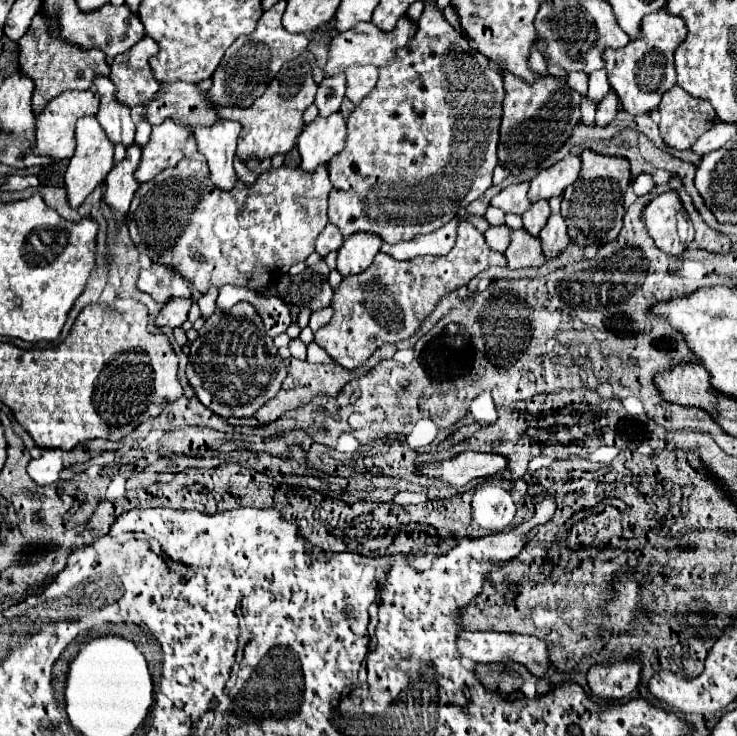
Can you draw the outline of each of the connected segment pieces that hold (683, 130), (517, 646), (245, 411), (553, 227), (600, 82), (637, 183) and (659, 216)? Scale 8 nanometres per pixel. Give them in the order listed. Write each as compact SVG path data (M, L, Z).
M678 84L670 88L666 96L662 96L658 108L660 134L668 146L674 146L678 150L690 148L718 122L718 114L708 100L690 96Z
M458 632L458 652L474 662L520 662L528 668L546 662L546 644L532 636L502 632Z
M238 302L232 306L230 312L220 312L216 310L204 324L204 328L198 332L200 336L192 342L190 354L188 354L188 368L186 368L186 378L190 386L194 388L198 400L208 406L212 412L218 416L230 418L230 416L252 416L266 400L274 398L278 394L278 388L282 386L282 380L286 378L286 370L278 368L276 364L276 346L272 338L264 332L264 324L258 314L252 314L244 322L244 302Z
M552 214L546 222L546 226L540 232L542 238L542 248L544 248L544 256L552 258L556 256L568 242L568 234L566 234L566 222L562 218L562 214Z
M598 70L598 72L592 72L590 74L590 86L588 86L588 96L594 100L594 102L600 102L610 90L610 84L608 84L608 76L606 76L606 70Z
M638 174L638 176L632 180L630 186L632 186L632 190L634 190L636 196L642 196L642 194L646 194L646 192L652 190L654 180L652 180L650 174Z
M676 190L654 196L640 218L656 246L668 254L682 254L694 240L694 226Z

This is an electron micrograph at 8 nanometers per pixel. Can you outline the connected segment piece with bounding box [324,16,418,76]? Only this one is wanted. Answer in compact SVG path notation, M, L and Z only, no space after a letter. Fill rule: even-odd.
M402 16L394 30L390 32L384 32L380 28L376 28L372 22L362 22L362 24L356 24L352 30L348 32L342 32L338 38L334 38L332 46L330 46L330 52L328 52L328 62L326 62L326 68L324 68L324 74L326 76L332 76L332 74L344 74L346 68L354 66L354 64L372 64L372 66L386 66L390 62L396 60L396 52L406 48L406 44L410 42L410 38L416 34L418 26L416 22L412 22L408 16Z

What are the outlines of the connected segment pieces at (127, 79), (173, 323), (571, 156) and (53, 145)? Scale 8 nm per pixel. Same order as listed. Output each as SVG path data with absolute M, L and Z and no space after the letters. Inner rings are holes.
M144 36L138 44L134 44L134 48L112 60L110 80L116 84L116 100L128 108L146 106L160 90L160 84L154 80L148 66L148 58L154 52L158 52L158 44Z
M170 298L158 312L156 326L170 326L170 328L182 326L188 318L192 304L194 304L192 298Z
M568 152L566 158L562 158L560 162L556 162L550 168L540 170L532 182L530 182L530 190L528 190L528 198L530 202L536 202L540 198L552 198L564 192L566 186L570 186L578 172L580 172L580 156L576 152Z
M94 90L62 92L62 96L56 96L54 100L50 100L42 108L42 112L34 116L34 142L30 144L32 152L36 156L50 156L54 160L70 158L76 148L76 140L74 140L76 120L80 116L88 116L88 114L96 114L96 112L98 112L98 94Z

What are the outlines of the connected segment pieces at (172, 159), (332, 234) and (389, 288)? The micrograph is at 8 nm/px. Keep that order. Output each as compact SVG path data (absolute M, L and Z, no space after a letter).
M170 118L158 126L152 126L150 140L142 148L140 166L134 172L136 180L148 182L158 172L174 168L184 158L184 146L188 138L190 138L188 128Z
M326 224L326 228L316 238L316 252L320 256L326 256L330 250L338 250L344 242L342 232L334 224Z
M460 220L454 248L444 256L396 260L386 252L378 252L364 272L344 276L340 286L334 288L334 298L330 302L330 308L334 310L332 320L314 334L314 340L332 360L346 368L356 368L370 358L378 346L410 338L434 310L442 294L468 284L474 276L494 264L506 266L506 256L492 250L486 244L484 234L466 220Z

